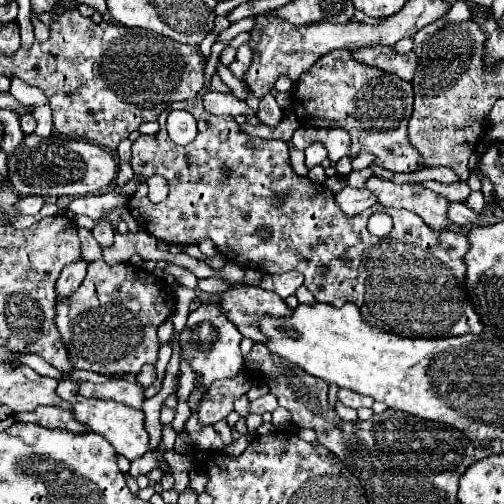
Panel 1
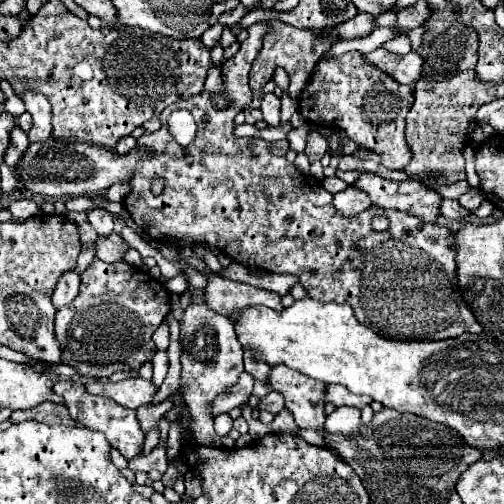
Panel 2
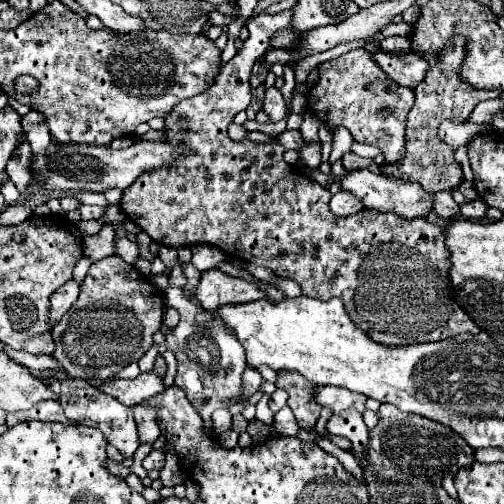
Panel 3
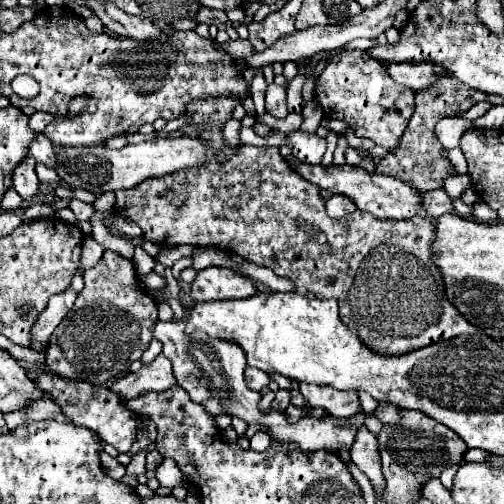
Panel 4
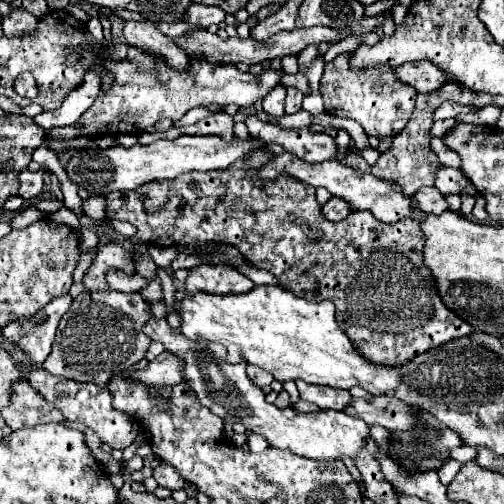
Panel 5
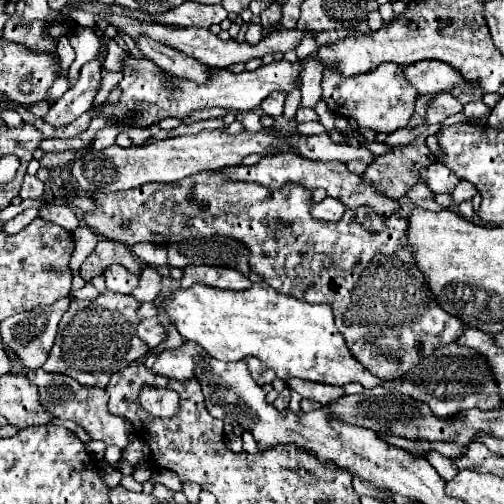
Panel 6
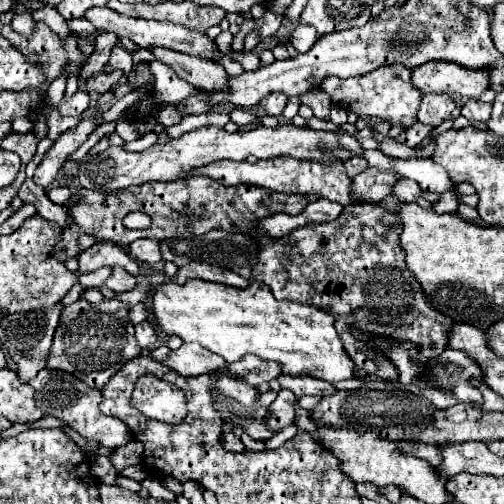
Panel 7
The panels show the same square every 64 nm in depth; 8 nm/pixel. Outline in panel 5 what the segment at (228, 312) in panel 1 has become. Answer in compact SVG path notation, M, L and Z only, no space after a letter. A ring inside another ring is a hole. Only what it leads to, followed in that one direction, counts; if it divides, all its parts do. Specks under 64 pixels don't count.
M194 266L186 280L188 294L246 294L254 288L254 282L232 266Z

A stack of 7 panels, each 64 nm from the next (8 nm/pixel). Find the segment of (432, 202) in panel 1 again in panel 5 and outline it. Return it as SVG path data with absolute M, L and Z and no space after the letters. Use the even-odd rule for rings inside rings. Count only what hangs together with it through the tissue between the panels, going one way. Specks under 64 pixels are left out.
M284 152L282 156L272 158L270 164L266 164L258 174L264 180L276 180L282 172L294 176L296 180L308 184L308 186L322 186L326 188L332 196L338 196L342 200L346 200L352 208L356 210L368 210L374 214L374 218L378 218L380 222L398 222L402 218L408 218L414 212L412 206L412 198L408 198L400 186L384 180L384 178L376 178L372 174L364 174L360 170L352 170L350 166L338 162L338 160L328 160L328 162L320 162L320 164L308 164L304 160L300 160L298 156Z

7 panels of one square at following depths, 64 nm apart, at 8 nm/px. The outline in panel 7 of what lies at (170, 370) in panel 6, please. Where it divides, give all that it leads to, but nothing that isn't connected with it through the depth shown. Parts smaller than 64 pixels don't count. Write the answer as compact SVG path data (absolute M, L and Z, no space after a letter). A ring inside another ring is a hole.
M182 344L178 350L172 350L162 360L162 364L172 368L180 376L200 376L226 366L226 362L220 356L208 352L200 344Z

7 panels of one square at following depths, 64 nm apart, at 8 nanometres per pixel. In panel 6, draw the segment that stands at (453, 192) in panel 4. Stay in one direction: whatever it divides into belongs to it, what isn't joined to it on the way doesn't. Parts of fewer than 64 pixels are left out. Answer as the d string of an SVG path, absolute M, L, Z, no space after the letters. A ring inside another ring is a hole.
M436 162L430 168L424 170L424 174L420 174L422 178L426 178L426 186L430 186L436 194L444 194L444 192L452 192L456 188L456 184L460 180L456 180L456 176L452 174L450 168L446 168L444 164Z

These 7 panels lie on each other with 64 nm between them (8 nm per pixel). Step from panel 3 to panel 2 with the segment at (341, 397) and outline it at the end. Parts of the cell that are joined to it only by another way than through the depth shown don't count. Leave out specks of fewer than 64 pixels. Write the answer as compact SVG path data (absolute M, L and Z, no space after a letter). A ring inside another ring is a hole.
M328 386L326 390L326 402L332 402L334 406L354 406L354 408L364 408L366 404L372 402L370 396L358 396L348 392L348 388L340 386Z

